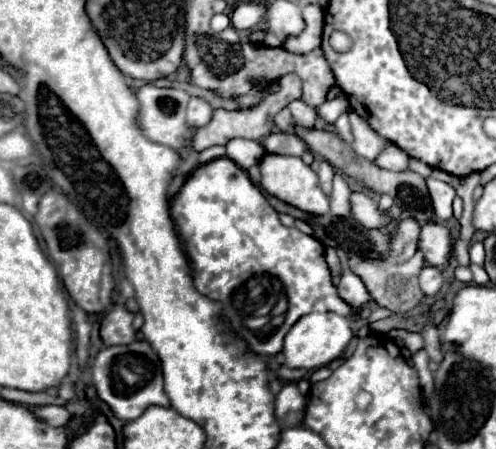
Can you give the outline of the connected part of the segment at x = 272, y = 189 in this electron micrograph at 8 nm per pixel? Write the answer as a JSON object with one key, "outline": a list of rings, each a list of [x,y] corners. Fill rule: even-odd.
{"outline":[[[266,155],[260,161],[262,181],[260,187],[268,193],[278,197],[280,201],[298,207],[300,211],[306,211],[310,215],[326,215],[328,213],[328,197],[320,189],[318,175],[300,159],[300,157],[280,157],[280,155]]]}

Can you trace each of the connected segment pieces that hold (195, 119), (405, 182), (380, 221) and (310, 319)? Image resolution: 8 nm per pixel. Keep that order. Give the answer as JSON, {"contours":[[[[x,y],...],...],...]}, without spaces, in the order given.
{"contours":[[[[192,97],[188,103],[188,125],[190,127],[204,127],[210,119],[212,119],[214,109],[210,107],[208,101],[200,99],[200,97]]],[[[294,125],[294,131],[296,135],[308,145],[308,149],[320,157],[324,157],[332,167],[336,167],[338,171],[354,177],[356,181],[364,183],[368,189],[376,191],[376,193],[388,193],[392,195],[392,199],[396,201],[396,207],[400,207],[404,213],[412,215],[414,219],[418,219],[420,225],[428,223],[428,221],[434,221],[434,213],[432,213],[432,201],[428,197],[428,189],[426,189],[426,181],[422,175],[414,173],[414,171],[388,171],[388,169],[380,169],[374,161],[368,161],[360,155],[354,153],[352,145],[348,145],[338,133],[334,131],[326,131],[326,129],[306,129],[306,127],[300,127],[300,125]]],[[[352,193],[352,217],[366,229],[380,229],[392,221],[392,217],[386,211],[380,211],[364,193]]],[[[308,313],[304,317],[300,317],[300,321],[294,323],[294,327],[288,331],[286,339],[284,339],[284,357],[286,357],[286,365],[292,369],[316,369],[322,365],[332,363],[334,359],[338,359],[344,349],[348,347],[352,339],[352,329],[350,329],[350,321],[348,317],[336,315],[336,313]]]]}

